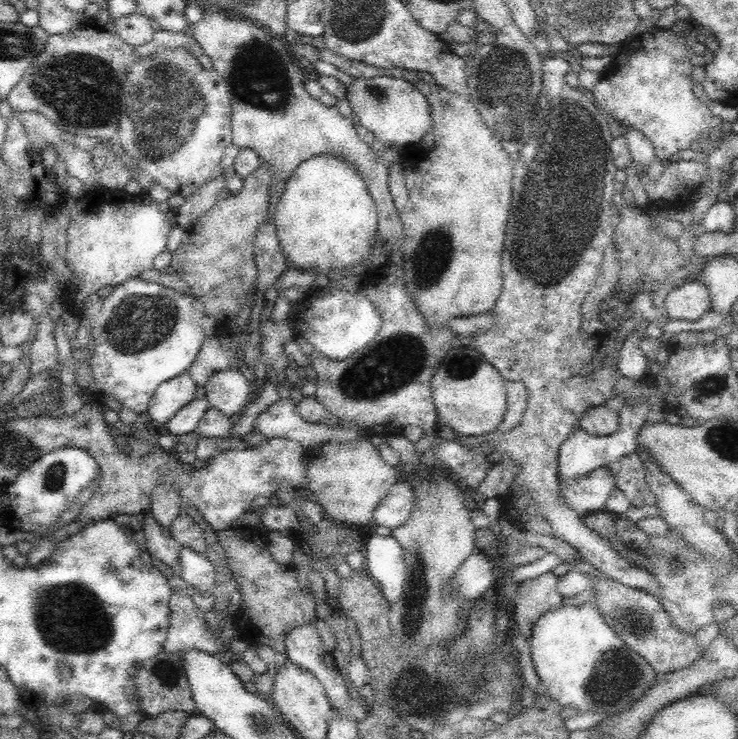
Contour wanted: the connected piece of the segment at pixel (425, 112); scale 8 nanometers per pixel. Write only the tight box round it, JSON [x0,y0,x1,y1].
[345,76,432,151]

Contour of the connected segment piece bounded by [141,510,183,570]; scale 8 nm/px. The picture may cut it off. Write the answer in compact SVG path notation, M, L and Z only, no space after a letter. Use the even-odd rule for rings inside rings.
M150 510L141 515L141 521L145 534L146 550L148 550L152 558L159 564L167 565L170 570L178 568L180 551L183 548L182 544L171 535L169 530L162 528L162 525L157 523Z

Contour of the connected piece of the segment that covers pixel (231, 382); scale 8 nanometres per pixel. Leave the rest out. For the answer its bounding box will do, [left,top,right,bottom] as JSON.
[205,364,249,416]

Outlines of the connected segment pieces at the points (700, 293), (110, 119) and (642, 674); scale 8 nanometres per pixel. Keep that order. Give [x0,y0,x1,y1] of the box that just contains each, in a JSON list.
[[664,280,711,320],[7,20,137,139],[529,603,657,718]]

